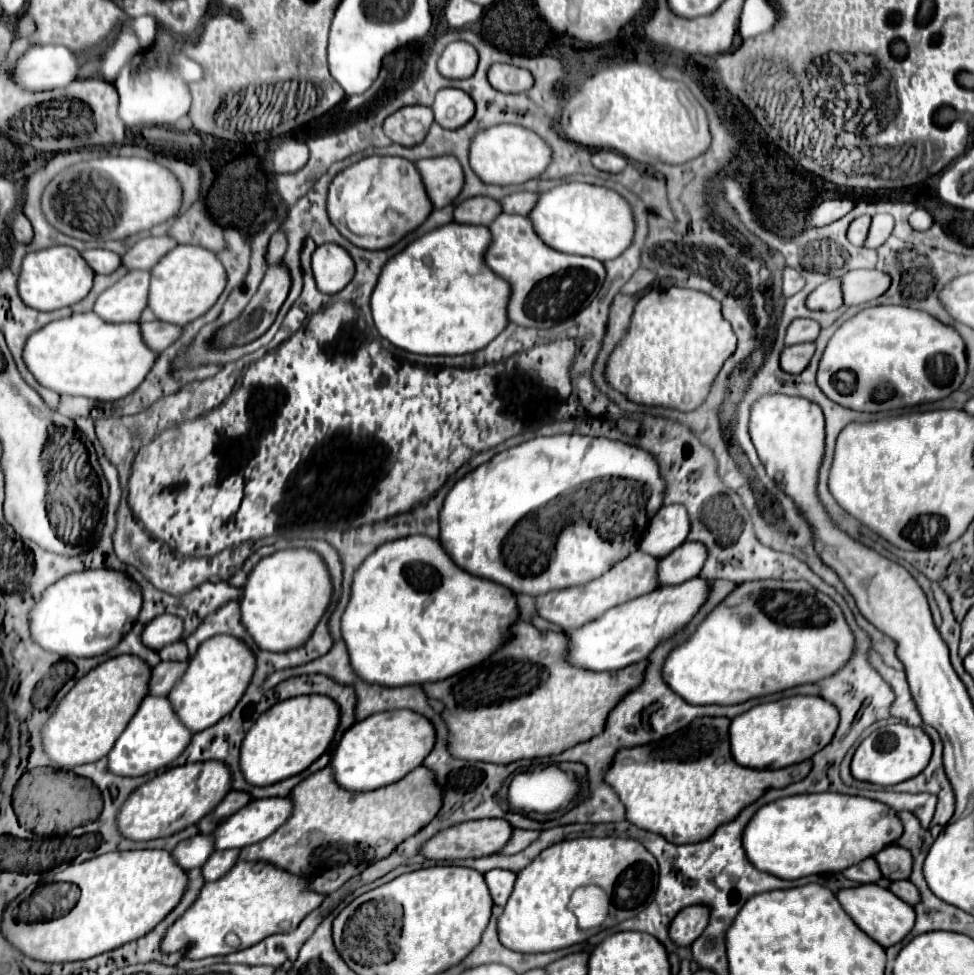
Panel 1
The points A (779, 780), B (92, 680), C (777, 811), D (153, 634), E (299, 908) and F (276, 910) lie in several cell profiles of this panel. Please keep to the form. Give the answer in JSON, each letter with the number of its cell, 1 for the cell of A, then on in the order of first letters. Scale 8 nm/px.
{"A":1,"B":2,"C":3,"D":4,"E":5,"F":5}

